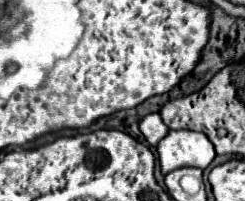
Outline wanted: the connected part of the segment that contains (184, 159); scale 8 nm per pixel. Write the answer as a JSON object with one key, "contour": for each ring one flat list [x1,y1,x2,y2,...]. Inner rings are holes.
{"contour":[[170,131,158,143,156,151,164,175,180,167,206,169,216,157,210,139,198,131]]}

